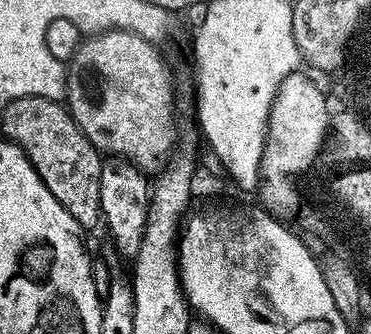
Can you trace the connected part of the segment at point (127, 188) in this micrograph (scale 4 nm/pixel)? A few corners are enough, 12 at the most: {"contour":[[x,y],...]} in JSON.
{"contour":[[102,159],[99,202],[118,254],[136,261],[151,203],[146,173]]}

